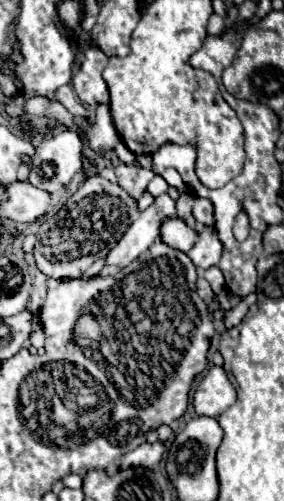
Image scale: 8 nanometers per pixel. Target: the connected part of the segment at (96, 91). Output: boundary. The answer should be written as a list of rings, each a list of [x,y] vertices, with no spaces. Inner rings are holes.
[[[90,47],[86,51],[84,63],[74,73],[72,85],[74,85],[76,93],[78,93],[78,97],[82,99],[82,103],[86,103],[90,107],[96,107],[100,103],[110,101],[106,81],[102,79],[102,71],[104,71],[106,63],[108,63],[108,57],[100,49]]]

